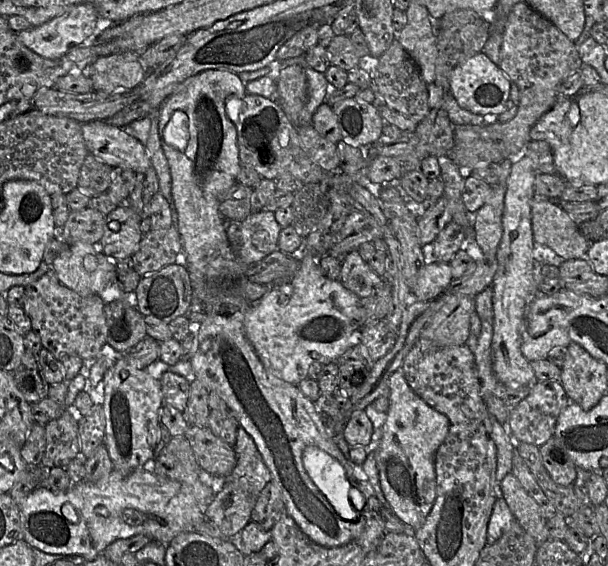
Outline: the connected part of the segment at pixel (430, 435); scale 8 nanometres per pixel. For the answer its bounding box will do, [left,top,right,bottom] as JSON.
[375,367,449,529]

